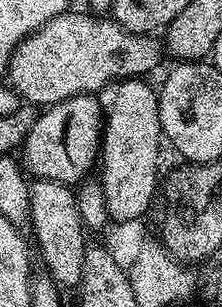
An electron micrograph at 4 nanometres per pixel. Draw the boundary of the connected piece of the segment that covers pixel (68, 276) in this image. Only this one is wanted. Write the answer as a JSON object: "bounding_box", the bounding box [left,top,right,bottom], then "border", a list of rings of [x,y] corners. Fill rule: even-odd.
{"bounding_box":[29,180,87,290],"border":[[[34,180],[29,187],[29,216],[33,221],[35,249],[41,252],[45,263],[44,272],[53,278],[53,282],[62,290],[80,286],[83,275],[83,259],[87,248],[86,230],[77,206],[77,193],[62,181]],[[37,240],[37,245],[36,241]]]}

